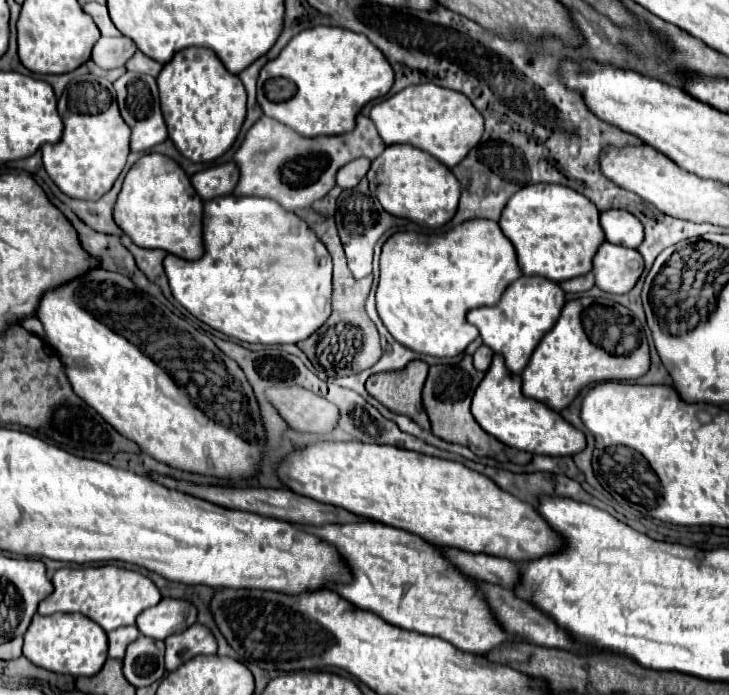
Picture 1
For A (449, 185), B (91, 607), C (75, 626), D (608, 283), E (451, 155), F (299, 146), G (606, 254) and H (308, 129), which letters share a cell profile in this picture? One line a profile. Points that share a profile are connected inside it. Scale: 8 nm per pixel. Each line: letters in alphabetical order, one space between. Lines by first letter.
A
B
C
D G
E
F
H

